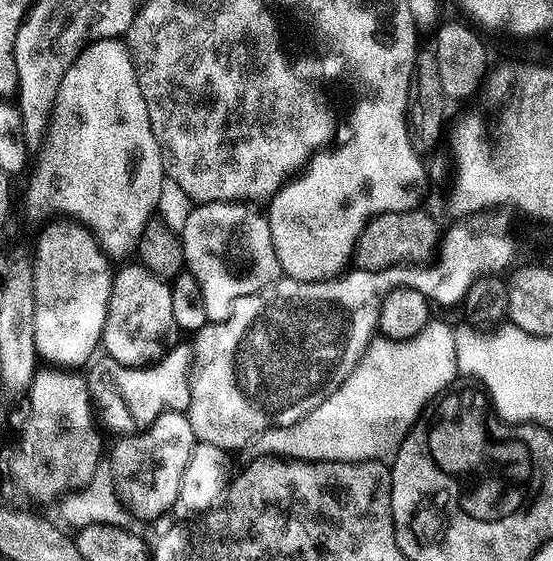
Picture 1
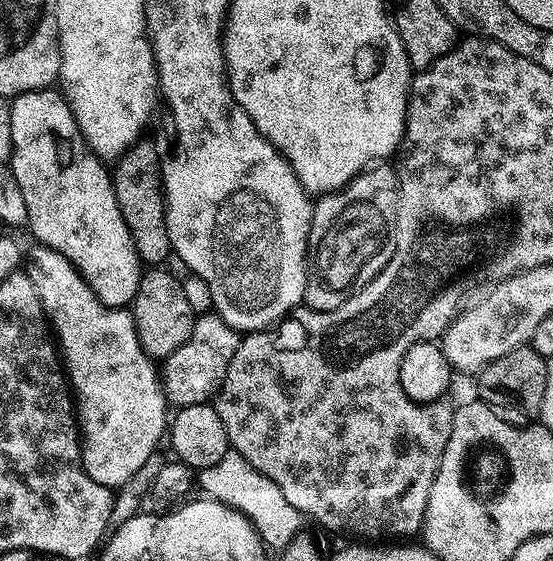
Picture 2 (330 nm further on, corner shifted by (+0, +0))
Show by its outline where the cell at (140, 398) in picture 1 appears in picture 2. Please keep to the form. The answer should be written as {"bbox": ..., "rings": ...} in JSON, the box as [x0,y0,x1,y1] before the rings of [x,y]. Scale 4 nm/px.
{"bbox":[162,314,241,409],"rings":[[[215,314],[197,315],[190,338],[186,338],[186,342],[182,342],[182,346],[178,346],[178,350],[163,361],[162,389],[165,401],[169,405],[176,404],[177,409],[209,403],[220,391],[230,358],[234,358],[234,350],[238,350],[241,339],[241,333],[231,328],[222,317]]]}

